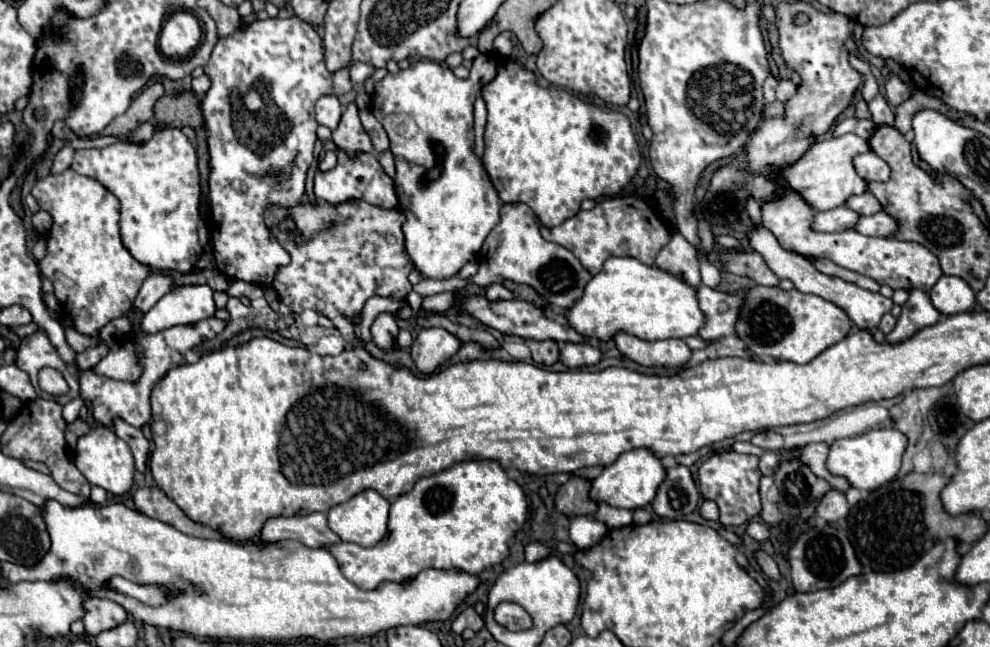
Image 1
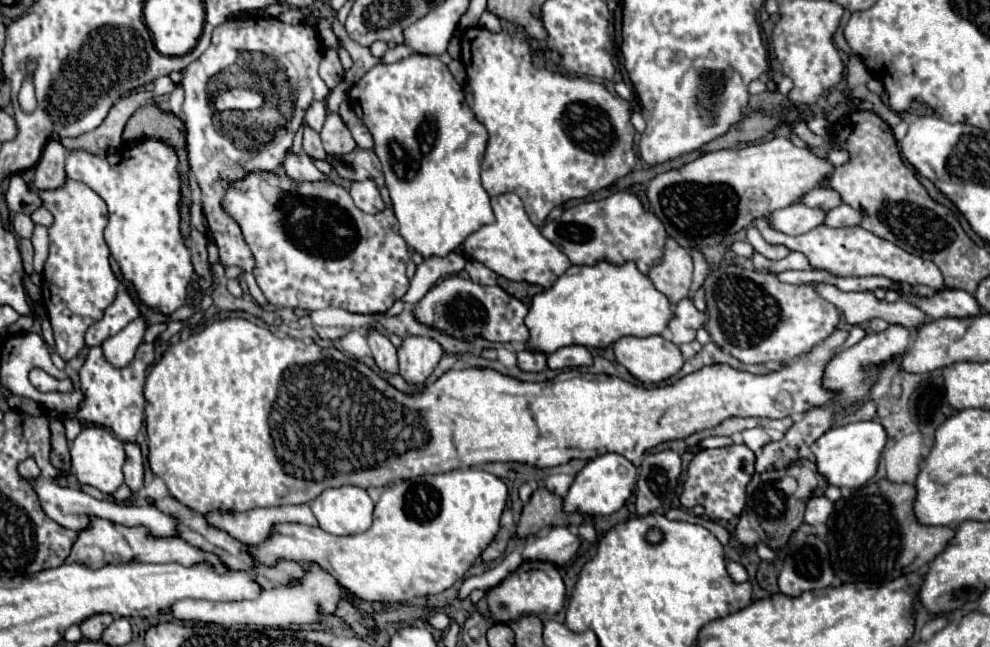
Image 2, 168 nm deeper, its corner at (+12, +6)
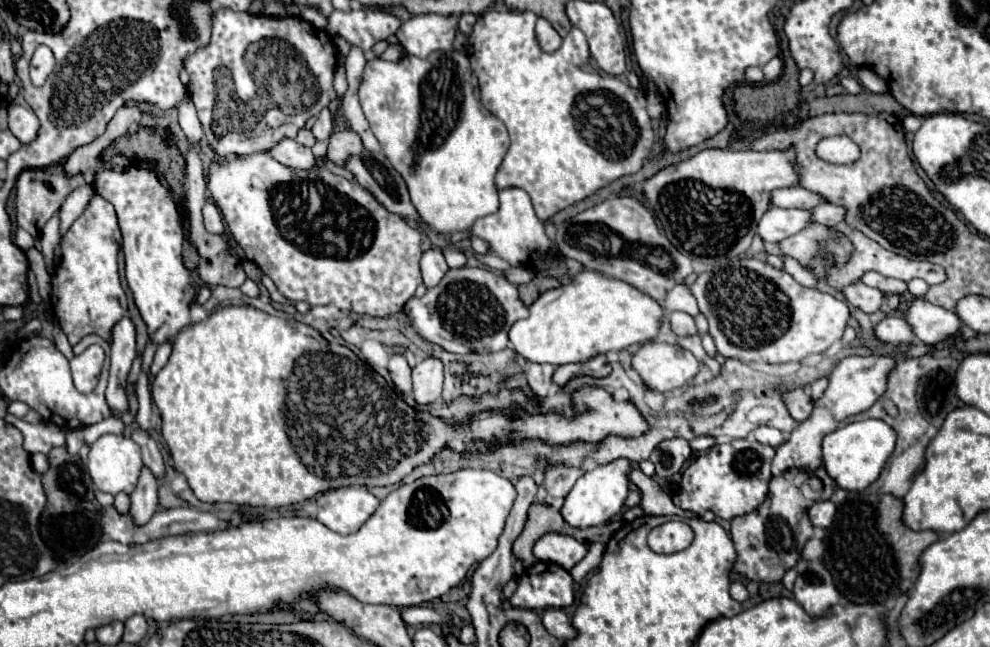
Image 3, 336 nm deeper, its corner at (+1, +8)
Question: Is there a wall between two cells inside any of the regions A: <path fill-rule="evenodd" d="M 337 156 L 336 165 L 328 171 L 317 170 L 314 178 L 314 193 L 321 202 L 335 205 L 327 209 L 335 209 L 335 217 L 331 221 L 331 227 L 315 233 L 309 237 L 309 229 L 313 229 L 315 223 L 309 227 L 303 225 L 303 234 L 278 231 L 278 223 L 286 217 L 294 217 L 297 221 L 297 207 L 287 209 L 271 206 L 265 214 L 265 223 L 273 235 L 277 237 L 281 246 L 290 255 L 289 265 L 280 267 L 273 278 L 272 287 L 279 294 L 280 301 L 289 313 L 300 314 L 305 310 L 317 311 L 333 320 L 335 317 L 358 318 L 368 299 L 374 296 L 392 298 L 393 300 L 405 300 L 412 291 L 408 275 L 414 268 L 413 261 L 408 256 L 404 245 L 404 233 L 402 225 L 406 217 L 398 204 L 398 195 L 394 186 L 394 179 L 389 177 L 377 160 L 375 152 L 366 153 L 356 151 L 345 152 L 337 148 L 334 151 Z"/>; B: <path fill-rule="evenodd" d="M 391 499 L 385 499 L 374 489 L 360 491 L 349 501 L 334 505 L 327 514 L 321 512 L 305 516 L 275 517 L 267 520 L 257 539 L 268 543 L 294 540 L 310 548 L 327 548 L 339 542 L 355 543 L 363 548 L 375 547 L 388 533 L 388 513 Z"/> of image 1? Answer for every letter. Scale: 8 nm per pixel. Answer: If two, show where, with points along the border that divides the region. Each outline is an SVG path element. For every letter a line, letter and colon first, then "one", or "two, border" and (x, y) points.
A: two, border (335, 206), (345, 200), (358, 198), (384, 208), (398, 207)
B: two, border (326, 514), (328, 526), (341, 541)

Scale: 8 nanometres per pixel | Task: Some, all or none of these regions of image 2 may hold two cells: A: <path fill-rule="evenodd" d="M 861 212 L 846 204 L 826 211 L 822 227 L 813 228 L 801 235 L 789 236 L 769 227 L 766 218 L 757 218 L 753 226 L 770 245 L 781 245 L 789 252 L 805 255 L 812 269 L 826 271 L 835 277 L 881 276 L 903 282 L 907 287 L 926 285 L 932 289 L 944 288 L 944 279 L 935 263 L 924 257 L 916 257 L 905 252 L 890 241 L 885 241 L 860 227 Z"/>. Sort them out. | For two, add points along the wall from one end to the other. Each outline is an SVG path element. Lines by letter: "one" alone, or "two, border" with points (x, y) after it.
A: two, border (858, 225), (840, 227), (822, 227)

